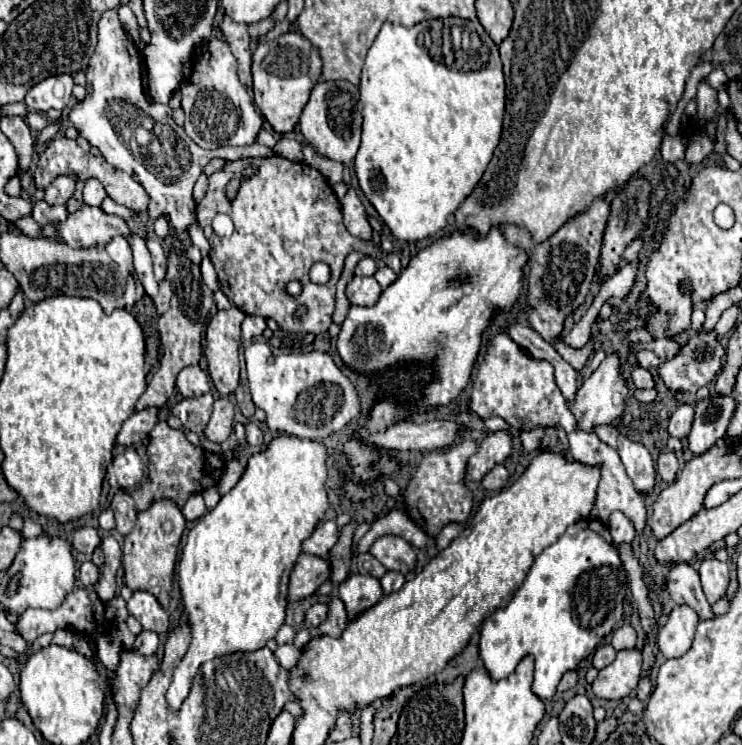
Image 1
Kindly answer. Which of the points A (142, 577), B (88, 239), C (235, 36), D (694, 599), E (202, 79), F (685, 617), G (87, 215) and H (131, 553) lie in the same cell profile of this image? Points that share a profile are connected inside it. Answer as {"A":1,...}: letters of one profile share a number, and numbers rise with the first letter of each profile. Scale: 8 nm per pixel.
{"A":1,"B":2,"C":3,"D":4,"E":5,"F":6,"G":2,"H":1}

